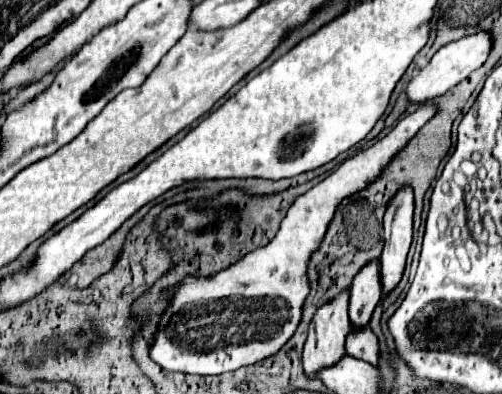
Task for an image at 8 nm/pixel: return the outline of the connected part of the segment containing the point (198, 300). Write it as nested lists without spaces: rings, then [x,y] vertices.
[[[433,103],[421,105],[417,111],[405,115],[387,137],[379,139],[373,147],[359,151],[319,185],[297,197],[269,245],[251,251],[213,277],[187,277],[163,315],[163,323],[157,329],[149,351],[151,359],[167,371],[221,375],[255,365],[279,353],[279,349],[295,335],[301,321],[303,303],[311,291],[307,277],[309,259],[313,251],[319,249],[337,207],[343,199],[373,185],[391,159],[407,147],[411,137],[415,137],[437,111],[439,107]]]

